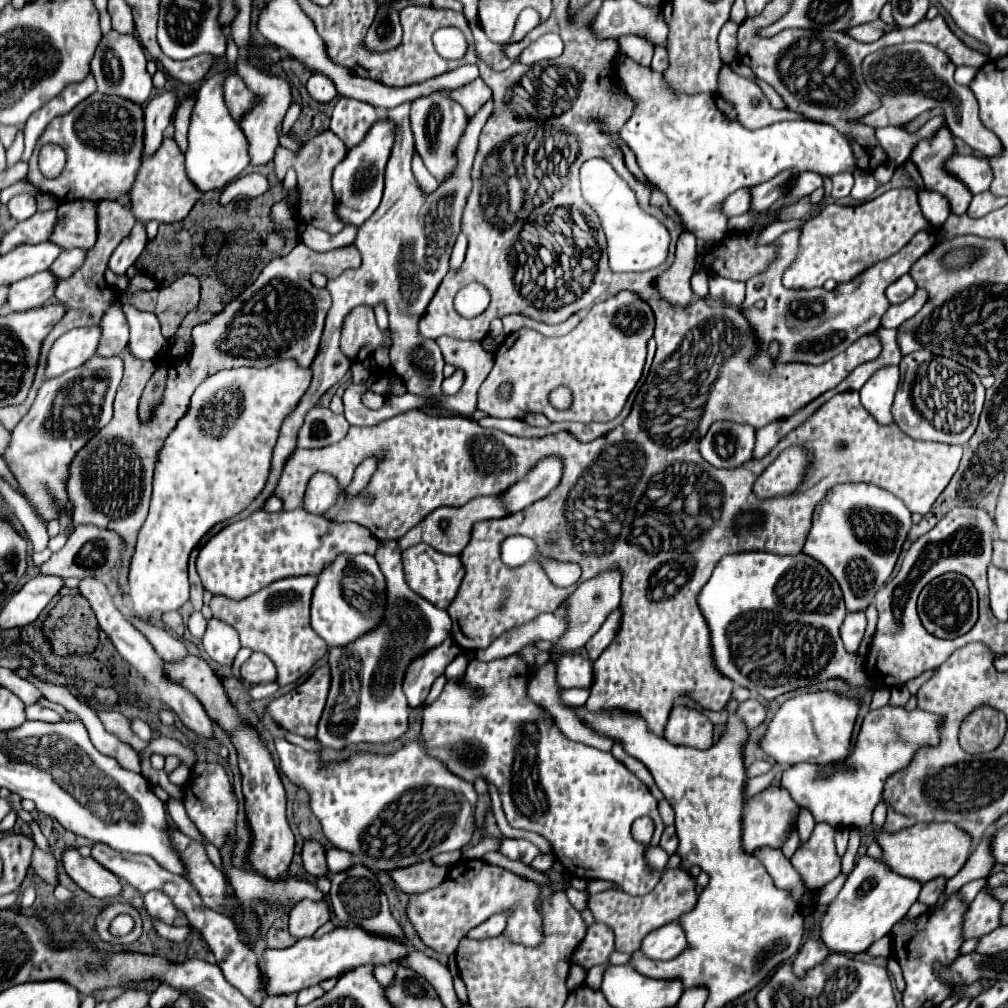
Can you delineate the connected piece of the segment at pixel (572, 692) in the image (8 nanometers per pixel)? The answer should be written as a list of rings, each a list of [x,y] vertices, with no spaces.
[[[575,687],[573,689],[561,689],[559,697],[561,697],[561,701],[565,701],[571,707],[577,707],[577,705],[583,707],[587,697],[589,697],[589,691],[587,689],[575,689]]]

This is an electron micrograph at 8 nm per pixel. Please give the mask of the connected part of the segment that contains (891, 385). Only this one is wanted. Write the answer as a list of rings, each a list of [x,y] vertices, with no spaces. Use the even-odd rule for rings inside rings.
[[[887,365],[877,369],[867,383],[861,387],[861,403],[863,407],[877,417],[877,421],[881,423],[893,423],[891,417],[891,403],[893,403],[893,395],[897,391],[897,383],[899,383],[899,367],[895,365]]]

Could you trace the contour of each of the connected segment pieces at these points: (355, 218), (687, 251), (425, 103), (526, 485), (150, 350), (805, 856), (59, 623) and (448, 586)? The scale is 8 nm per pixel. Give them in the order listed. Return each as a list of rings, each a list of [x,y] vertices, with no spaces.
[[[389,117],[377,119],[377,125],[373,125],[373,129],[369,129],[369,133],[365,135],[365,141],[361,141],[361,145],[355,145],[347,153],[345,161],[337,165],[333,173],[333,191],[337,197],[337,213],[345,217],[345,223],[363,225],[379,207],[383,195],[385,165],[391,157],[391,149],[395,143],[395,129],[397,127]]]
[[[683,232],[677,241],[675,263],[657,281],[661,295],[669,299],[669,303],[683,305],[683,307],[689,305],[693,297],[689,279],[695,272],[697,256],[696,237],[691,232]]]
[[[433,91],[429,95],[411,101],[411,125],[413,125],[417,153],[421,155],[431,175],[439,181],[443,181],[455,165],[455,157],[451,155],[451,151],[457,147],[457,141],[465,129],[465,121],[467,121],[465,109],[457,101],[453,101],[445,91]]]
[[[557,457],[539,461],[523,481],[519,481],[501,497],[501,503],[505,505],[507,513],[523,511],[527,505],[531,505],[533,501],[545,497],[551,489],[555,489],[559,485],[559,479],[561,479],[561,461],[557,461]]]
[[[125,305],[123,313],[125,313],[129,327],[131,327],[129,345],[131,345],[131,351],[135,357],[155,359],[163,353],[163,349],[167,351],[167,343],[163,347],[163,335],[159,329],[159,321],[153,313],[137,311],[131,305]]]
[[[817,823],[811,837],[795,851],[790,861],[809,891],[817,891],[841,873],[841,857],[835,851],[835,829]]]
[[[83,595],[61,597],[49,611],[43,631],[57,655],[89,655],[97,645],[99,625]]]
[[[425,543],[413,545],[409,549],[403,551],[403,569],[405,569],[405,581],[407,585],[419,593],[423,599],[427,599],[429,603],[433,603],[435,607],[449,607],[449,603],[457,597],[457,591],[461,587],[461,581],[465,577],[465,569],[463,563],[457,555],[445,555],[439,553],[435,549],[431,549]]]

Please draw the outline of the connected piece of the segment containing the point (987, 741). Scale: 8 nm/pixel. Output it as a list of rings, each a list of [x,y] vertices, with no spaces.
[[[979,707],[963,721],[959,743],[967,753],[987,753],[997,749],[1005,731],[1007,723],[1003,713],[989,707]]]

